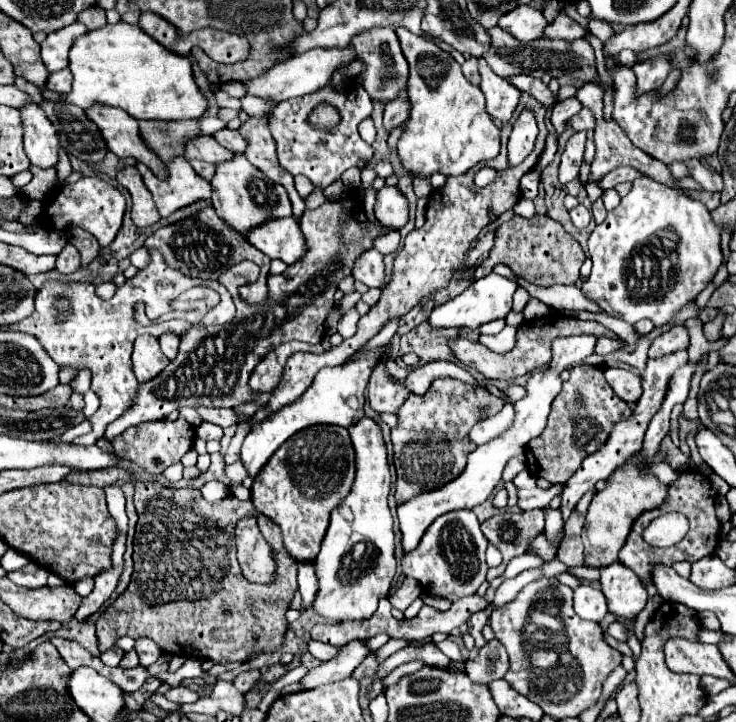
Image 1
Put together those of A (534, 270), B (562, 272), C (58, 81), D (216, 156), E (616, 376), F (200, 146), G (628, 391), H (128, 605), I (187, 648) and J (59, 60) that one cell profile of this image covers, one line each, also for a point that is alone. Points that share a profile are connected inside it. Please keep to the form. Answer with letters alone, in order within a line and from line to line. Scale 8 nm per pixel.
A B
C
D F
E G
H I
J

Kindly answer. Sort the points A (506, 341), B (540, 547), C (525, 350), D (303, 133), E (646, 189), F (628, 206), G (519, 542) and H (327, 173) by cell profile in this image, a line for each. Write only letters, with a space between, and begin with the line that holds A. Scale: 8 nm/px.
A
B
C
D H
E F
G

